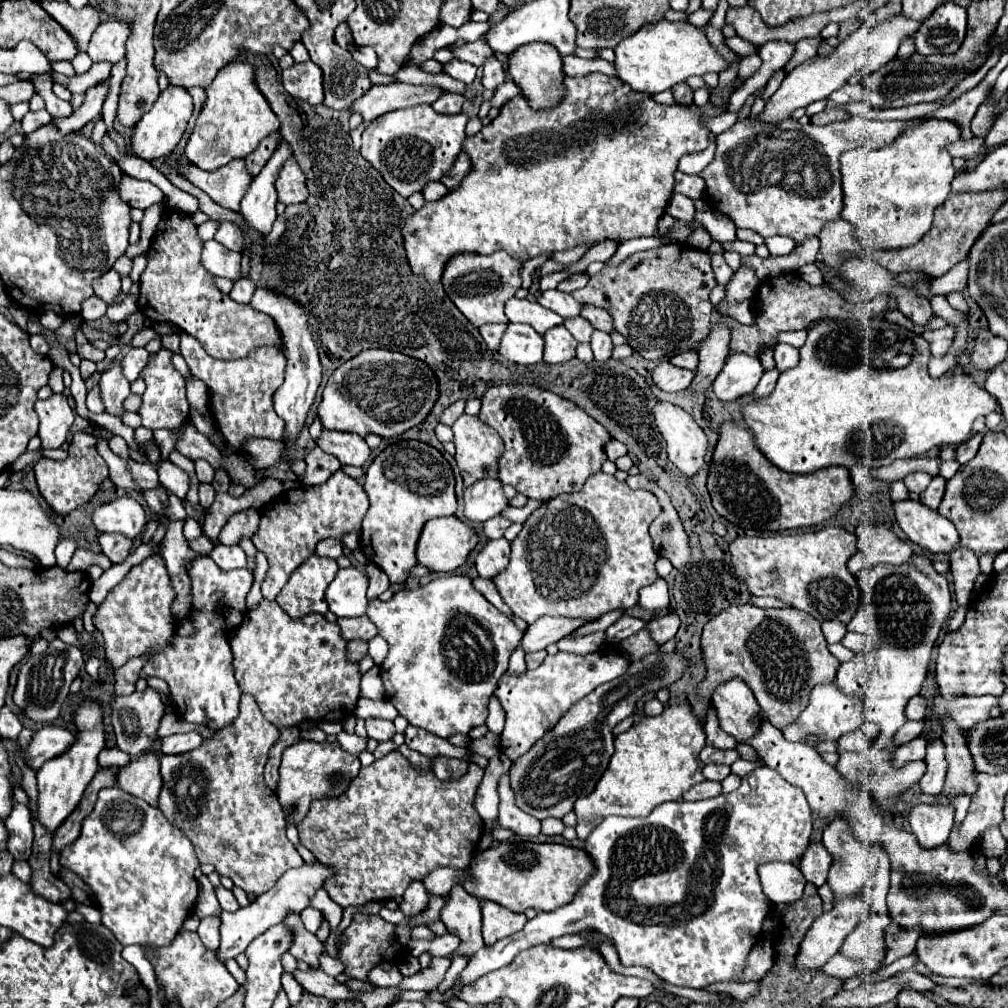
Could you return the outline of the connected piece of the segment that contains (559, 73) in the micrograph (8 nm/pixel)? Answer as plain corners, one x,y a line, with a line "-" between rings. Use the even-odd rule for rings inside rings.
529,43
529,45
519,47
515,53
509,55
507,73
511,75
513,83
521,89
523,97
527,99
529,107
533,107
533,111
545,109
545,107
557,107
557,103
561,103
561,95
565,95
563,61
561,61
559,51
553,49
551,45

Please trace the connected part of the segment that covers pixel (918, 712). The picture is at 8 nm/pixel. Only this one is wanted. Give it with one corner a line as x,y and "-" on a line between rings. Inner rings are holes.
923,695
913,697
905,707
907,719
925,719
927,717
927,699

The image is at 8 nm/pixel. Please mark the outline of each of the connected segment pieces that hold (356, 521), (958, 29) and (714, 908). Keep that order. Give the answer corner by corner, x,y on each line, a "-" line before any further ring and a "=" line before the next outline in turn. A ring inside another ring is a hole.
343,471
333,473
329,481
317,487
297,487
277,495
261,511
261,523
253,535
253,543
269,559
269,571
261,585
263,597
273,601
283,585
289,581
289,575
313,555
315,545
327,537
343,539
343,535
361,529
361,519
369,507
369,499
359,485
359,481
347,477
=
947,1
929,19
925,19
915,33
915,51
921,55
955,53
965,39
965,31
967,11
961,5
=
757,767
745,775
741,787
731,793
695,803
661,803
649,817
607,817
585,841
585,851
591,855
597,869
577,891
575,899
557,911
537,913
521,931
479,949
447,991
433,987
427,991
427,997
437,1003
457,999
457,991
461,991
463,985
475,983
483,975
509,965
519,951
585,929
599,931
613,939
625,967
651,967
671,985
703,989
719,981
739,983
747,967
747,957
763,935
765,915
769,915
773,907
773,903
765,899
761,881
757,879
757,867
771,861
799,863
811,843
811,833
813,817
805,793
785,783
771,767

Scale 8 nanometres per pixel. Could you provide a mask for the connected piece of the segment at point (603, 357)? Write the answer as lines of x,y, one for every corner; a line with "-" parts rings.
593,331
593,337
591,337
591,349
593,349
595,361
607,361
607,359
611,357
611,349
613,349
611,337
605,335
603,331

